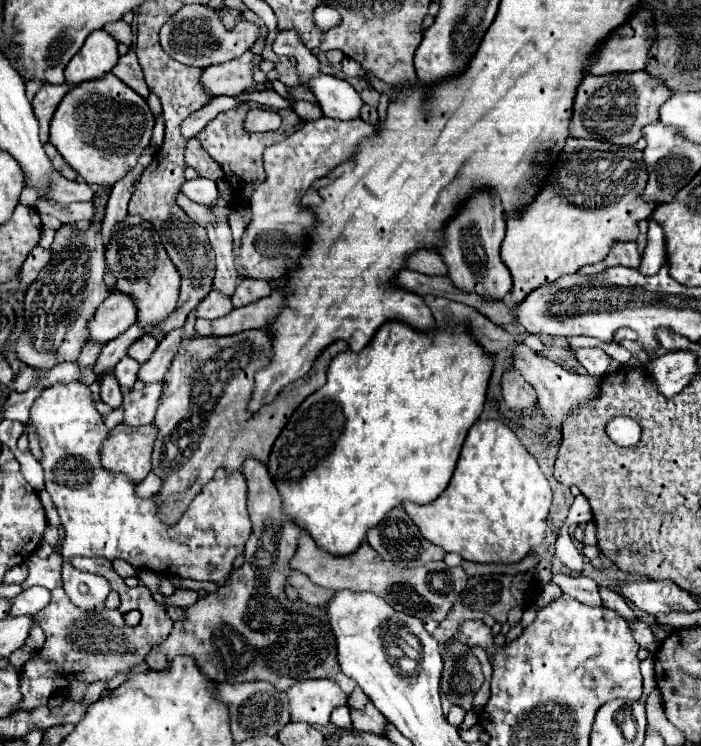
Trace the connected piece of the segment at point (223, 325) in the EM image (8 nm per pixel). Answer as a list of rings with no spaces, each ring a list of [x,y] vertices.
[[[272,291],[270,297],[264,297],[248,307],[232,309],[228,315],[212,321],[214,327],[212,335],[232,335],[246,329],[264,329],[282,309],[282,303],[284,303],[282,291]]]

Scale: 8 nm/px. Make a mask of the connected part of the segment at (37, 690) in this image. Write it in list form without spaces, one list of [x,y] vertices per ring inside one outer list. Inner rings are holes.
[[[54,551],[46,559],[38,557],[36,553],[28,557],[30,575],[22,583],[22,589],[40,585],[40,587],[48,589],[52,597],[50,597],[50,603],[34,615],[34,621],[42,627],[42,631],[46,635],[46,641],[40,649],[40,655],[36,653],[34,657],[30,657],[20,671],[20,693],[24,699],[20,701],[18,709],[34,711],[36,707],[46,705],[50,695],[66,689],[72,681],[86,681],[86,683],[108,681],[120,673],[132,671],[136,665],[140,665],[144,661],[148,651],[156,643],[160,643],[160,639],[166,639],[168,633],[172,631],[174,621],[168,617],[166,605],[154,601],[150,589],[144,585],[138,585],[134,589],[126,587],[124,579],[114,571],[114,567],[108,559],[76,557],[76,559],[72,559],[72,565],[78,567],[80,571],[90,571],[90,573],[106,577],[110,581],[112,589],[120,593],[122,603],[116,611],[110,611],[110,609],[96,611],[94,619],[92,619],[92,611],[82,611],[64,593],[62,577],[60,577],[62,557],[58,551]],[[132,609],[138,609],[142,613],[142,621],[136,627],[128,627],[124,623],[124,615]]]

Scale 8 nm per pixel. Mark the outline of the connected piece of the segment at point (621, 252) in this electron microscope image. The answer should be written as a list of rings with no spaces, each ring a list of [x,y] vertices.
[[[616,243],[610,251],[610,255],[596,263],[596,265],[586,265],[580,269],[582,275],[596,275],[608,267],[616,267],[616,265],[624,265],[624,267],[638,267],[640,265],[640,253],[638,253],[638,245],[632,243]]]

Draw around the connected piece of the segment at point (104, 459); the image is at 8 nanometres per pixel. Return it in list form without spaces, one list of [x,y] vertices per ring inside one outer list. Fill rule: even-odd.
[[[120,423],[104,439],[100,449],[100,463],[106,471],[122,473],[134,485],[138,485],[150,473],[154,439],[156,429],[152,425],[128,427]]]

